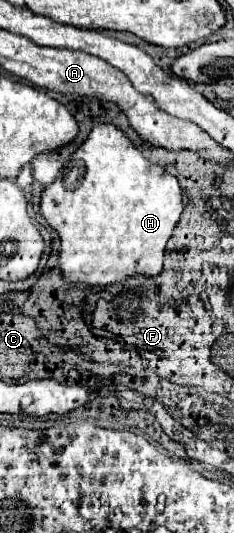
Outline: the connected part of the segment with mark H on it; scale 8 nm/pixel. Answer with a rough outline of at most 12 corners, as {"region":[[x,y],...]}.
{"region":[[93,126],[41,216],[69,282],[157,276],[175,176]]}

